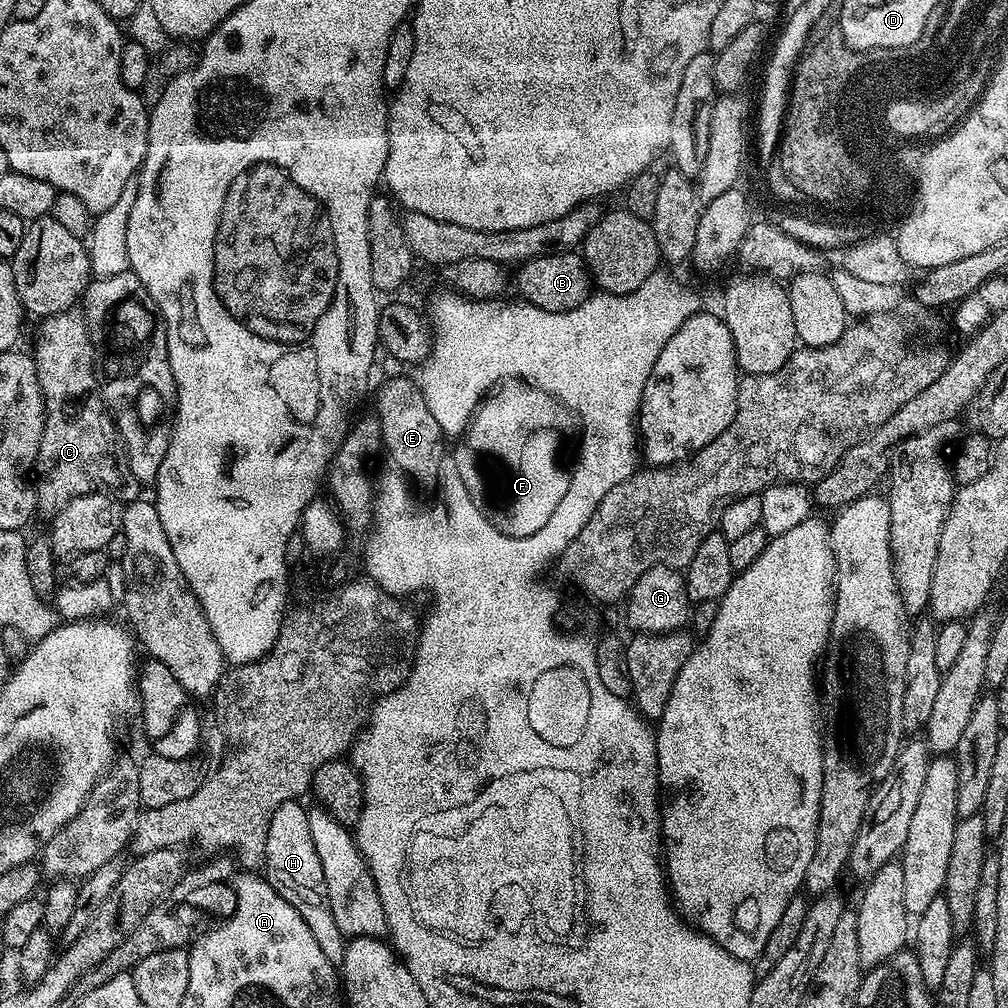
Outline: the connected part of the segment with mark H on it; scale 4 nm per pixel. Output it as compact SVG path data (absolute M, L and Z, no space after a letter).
M299 799L287 800L278 806L278 810L274 810L274 818L270 818L270 830L266 834L266 854L262 868L274 890L282 894L282 898L286 898L286 902L290 902L298 914L302 914L302 922L306 922L310 934L314 934L314 942L318 942L322 954L326 954L332 964L339 966L344 957L346 938L334 923L330 898L326 894L326 878L322 874L322 862L318 858L318 850L314 850L314 838L310 838L308 808L300 803Z

